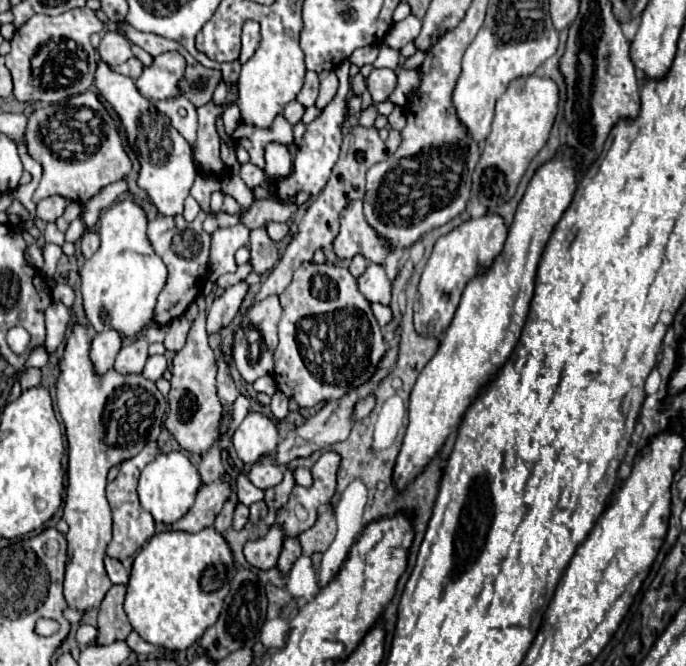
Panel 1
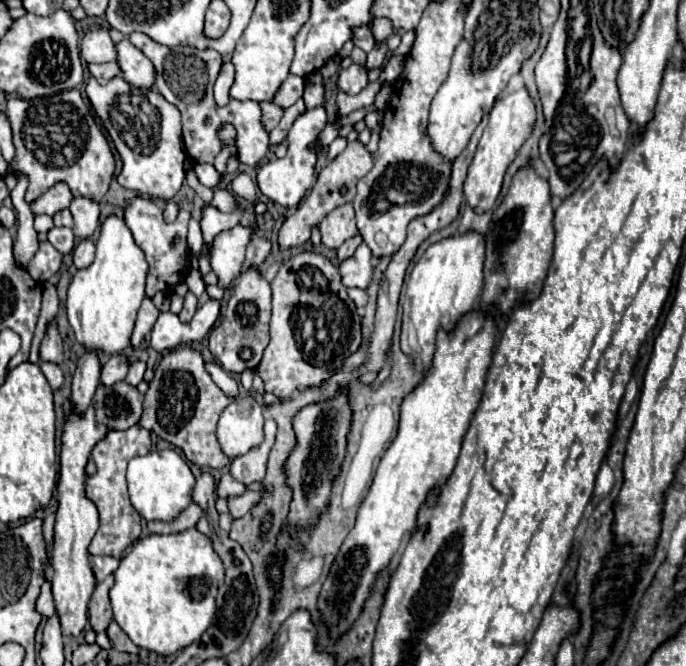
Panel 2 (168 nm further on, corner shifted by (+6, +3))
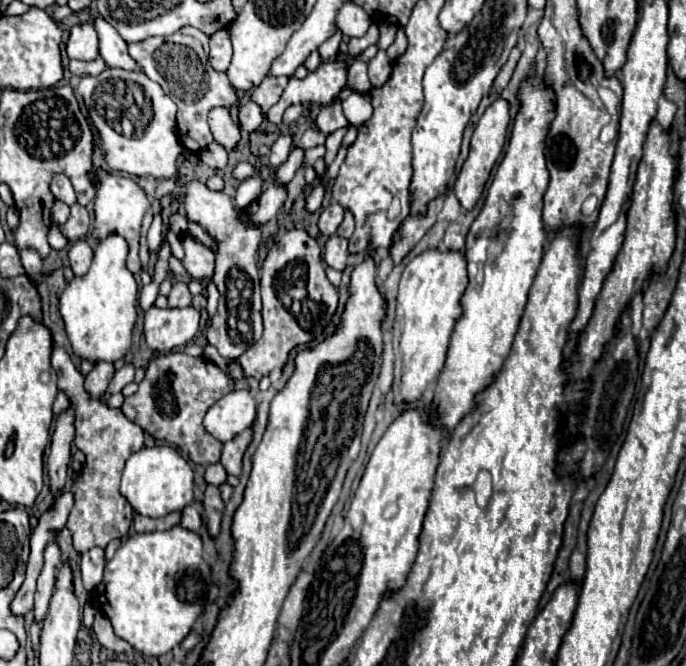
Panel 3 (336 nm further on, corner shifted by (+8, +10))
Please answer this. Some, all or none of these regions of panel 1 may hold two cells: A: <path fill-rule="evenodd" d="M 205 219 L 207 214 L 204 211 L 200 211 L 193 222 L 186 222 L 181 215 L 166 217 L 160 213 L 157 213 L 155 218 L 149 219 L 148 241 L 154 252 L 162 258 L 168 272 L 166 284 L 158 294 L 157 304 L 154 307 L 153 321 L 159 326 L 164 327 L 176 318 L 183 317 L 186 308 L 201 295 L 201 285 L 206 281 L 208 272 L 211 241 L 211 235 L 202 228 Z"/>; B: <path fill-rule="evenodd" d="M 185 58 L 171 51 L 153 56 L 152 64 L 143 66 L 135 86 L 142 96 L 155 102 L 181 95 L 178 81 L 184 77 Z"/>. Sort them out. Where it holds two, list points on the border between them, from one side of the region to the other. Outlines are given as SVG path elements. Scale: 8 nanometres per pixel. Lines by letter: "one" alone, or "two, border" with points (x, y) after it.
A: one
B: one

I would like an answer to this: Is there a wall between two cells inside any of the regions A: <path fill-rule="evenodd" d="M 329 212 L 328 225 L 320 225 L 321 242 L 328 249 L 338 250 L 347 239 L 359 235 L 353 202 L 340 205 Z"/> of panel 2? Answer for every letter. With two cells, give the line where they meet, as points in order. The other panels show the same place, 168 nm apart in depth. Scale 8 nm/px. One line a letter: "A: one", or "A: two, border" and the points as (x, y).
A: one

